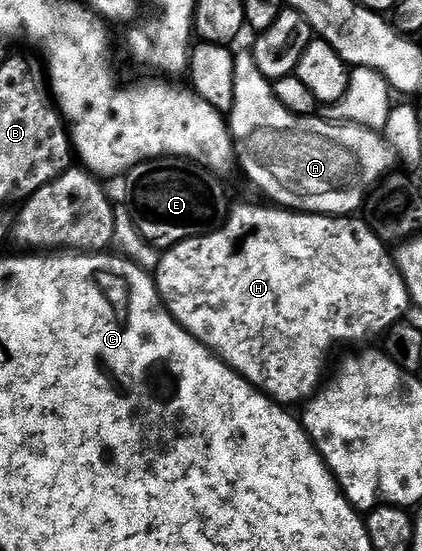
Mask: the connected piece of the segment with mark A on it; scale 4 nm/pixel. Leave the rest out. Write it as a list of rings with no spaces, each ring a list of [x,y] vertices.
[[[235,51],[234,69],[236,98],[233,110],[228,113],[228,123],[236,145],[237,161],[246,170],[247,178],[270,199],[267,201],[287,210],[324,216],[357,213],[357,208],[359,211],[363,207],[364,194],[391,171],[390,163],[395,163],[395,154],[385,139],[377,131],[359,128],[357,124],[334,123],[317,115],[295,116],[276,98],[273,83],[258,69],[253,51]]]

